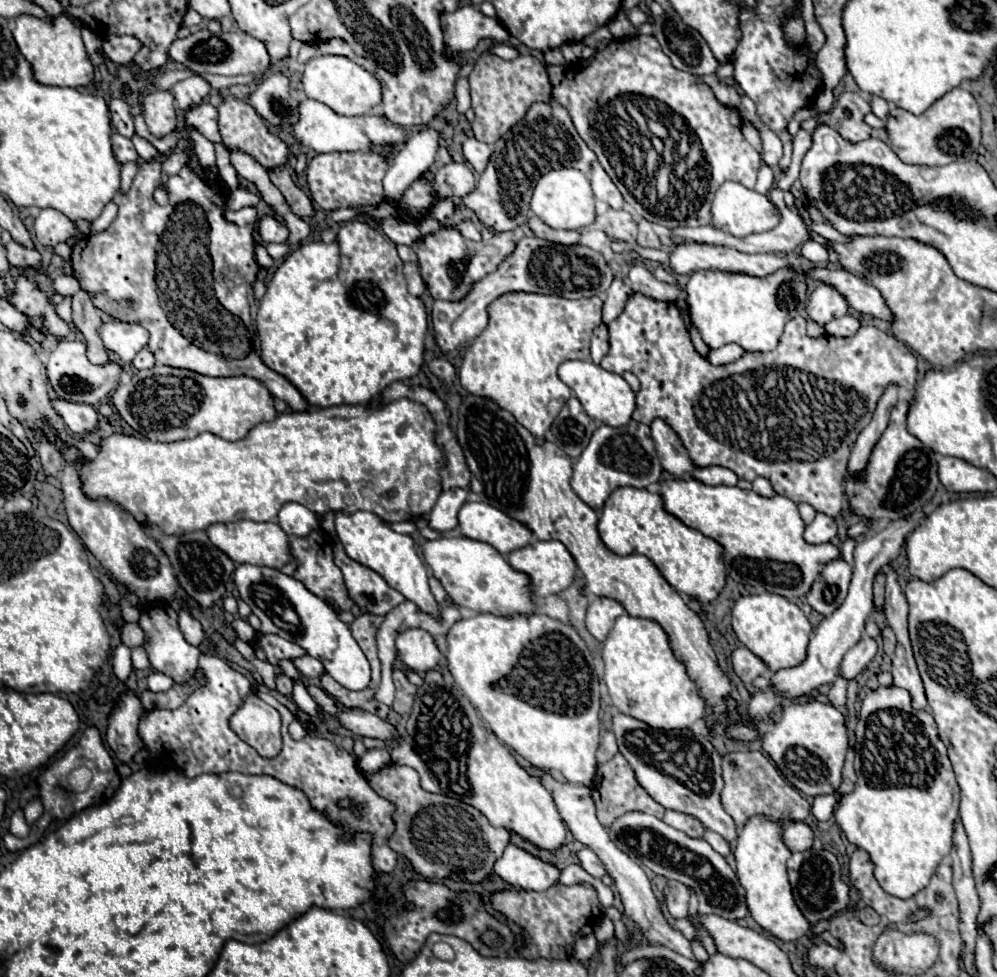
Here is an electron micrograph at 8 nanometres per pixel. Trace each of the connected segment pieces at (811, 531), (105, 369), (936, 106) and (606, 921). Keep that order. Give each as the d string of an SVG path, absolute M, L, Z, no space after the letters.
M822 512L816 514L812 524L808 524L804 532L804 540L810 544L824 544L824 542L830 542L834 536L836 536L836 522L834 518Z
M62 340L54 348L54 352L50 352L46 370L58 398L64 398L70 402L94 404L94 406L106 400L106 396L118 386L118 380L124 372L124 368L112 360L108 360L108 364L92 364L86 358L86 344L82 340Z
M954 88L936 100L924 114L914 116L898 106L888 114L888 136L896 156L906 164L944 166L954 160L970 160L980 146L980 110L974 96L964 88Z
M604 916L604 918L602 918L602 922L598 924L598 928L596 928L594 936L596 936L596 940L598 940L598 942L610 940L610 938L614 936L614 924L612 924L612 920L610 920L608 916Z

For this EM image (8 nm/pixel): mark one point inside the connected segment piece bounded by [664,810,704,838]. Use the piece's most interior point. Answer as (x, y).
(691, 826)

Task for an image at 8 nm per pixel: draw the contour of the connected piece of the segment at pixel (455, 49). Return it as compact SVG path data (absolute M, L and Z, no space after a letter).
M462 6L452 14L442 16L442 30L446 40L446 56L460 56L472 50L480 38L506 42L508 32L496 18L486 18L474 6Z

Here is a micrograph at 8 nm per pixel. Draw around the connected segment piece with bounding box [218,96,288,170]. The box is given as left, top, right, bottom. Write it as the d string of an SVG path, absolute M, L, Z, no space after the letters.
M226 96L222 100L222 104L218 106L218 114L220 114L220 136L222 136L222 144L228 150L240 150L248 156L252 156L258 164L262 164L266 170L284 166L288 162L288 146L274 134L268 130L266 122L256 114L256 110L244 102L238 100L234 96Z

